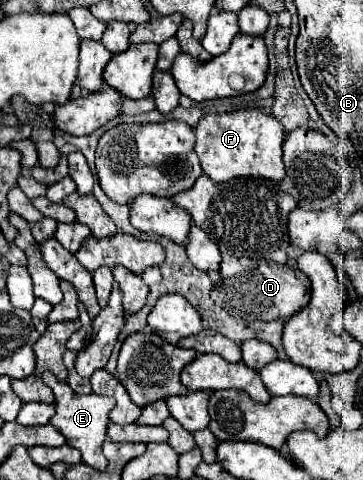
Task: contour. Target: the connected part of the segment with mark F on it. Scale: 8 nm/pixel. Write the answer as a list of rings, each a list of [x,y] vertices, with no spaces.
[[[241,109],[231,113],[207,113],[195,127],[195,153],[205,175],[215,181],[229,181],[233,177],[263,177],[281,181],[283,169],[283,139],[285,131],[273,115],[261,109]]]

